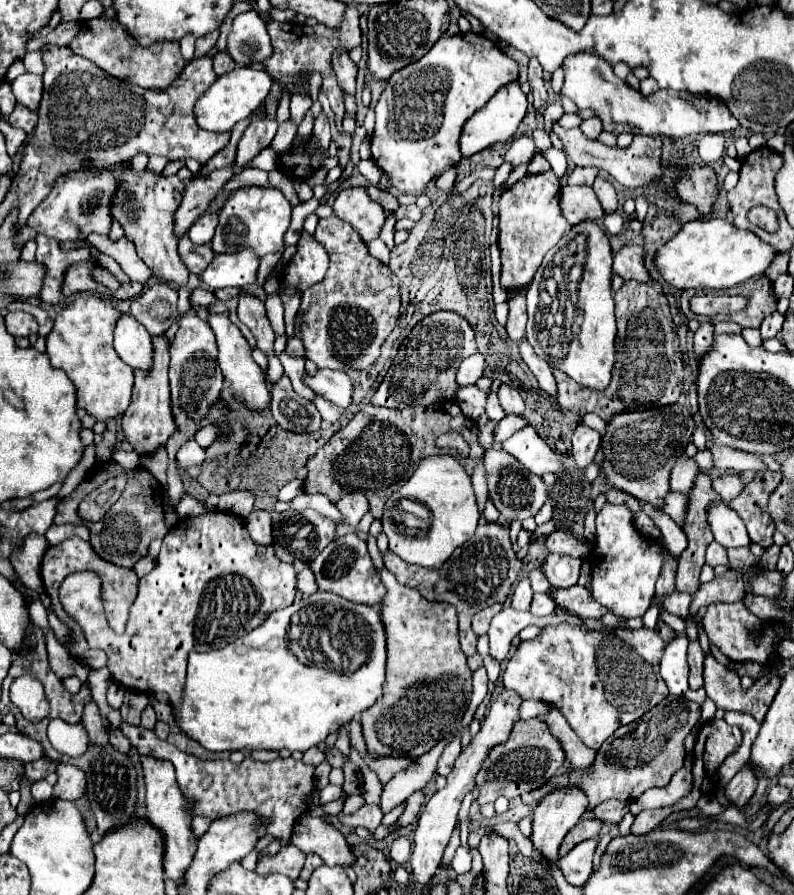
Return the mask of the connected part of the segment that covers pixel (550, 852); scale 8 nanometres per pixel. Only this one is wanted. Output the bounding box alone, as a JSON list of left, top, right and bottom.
[532,785,588,863]

